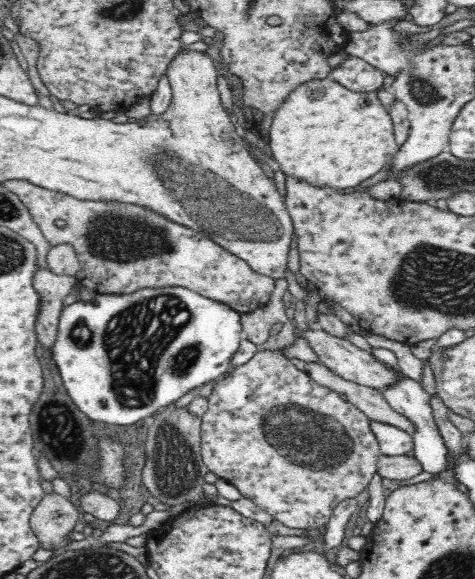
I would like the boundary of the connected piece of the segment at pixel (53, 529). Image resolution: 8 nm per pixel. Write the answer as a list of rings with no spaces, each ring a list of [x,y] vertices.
[[[56,493],[45,494],[40,504],[34,508],[29,525],[36,535],[39,548],[58,550],[70,544],[70,532],[78,522],[78,510],[65,497]]]

